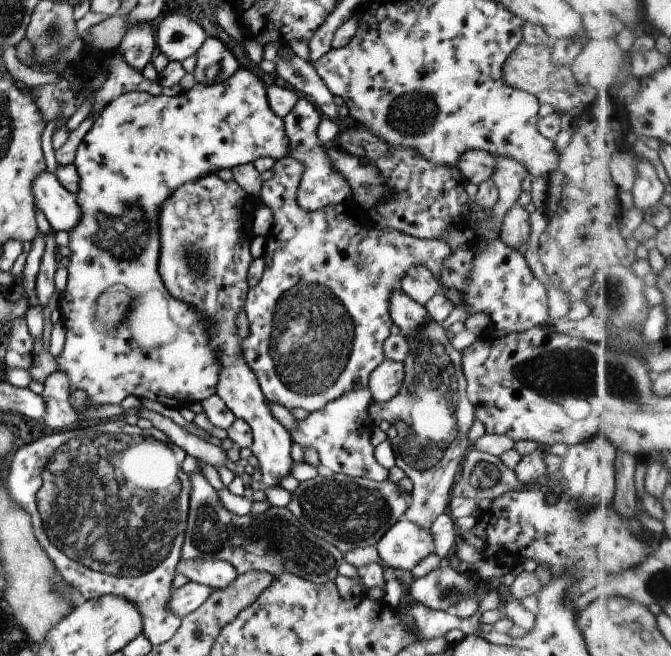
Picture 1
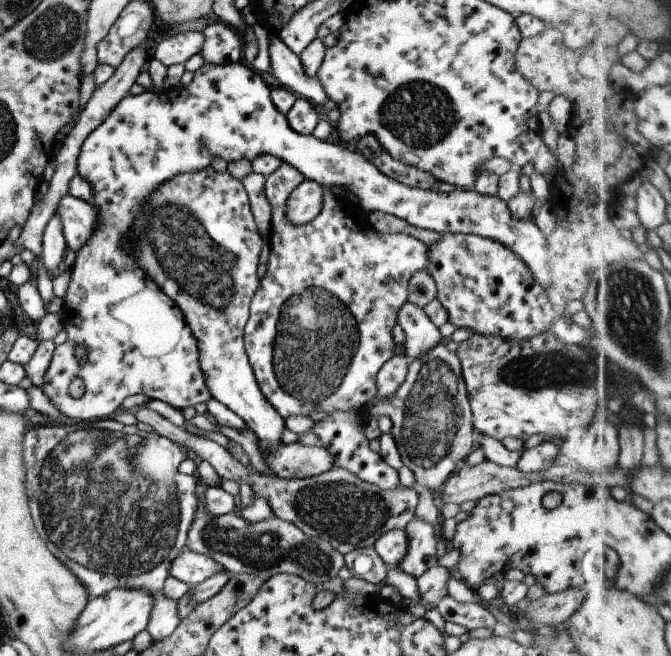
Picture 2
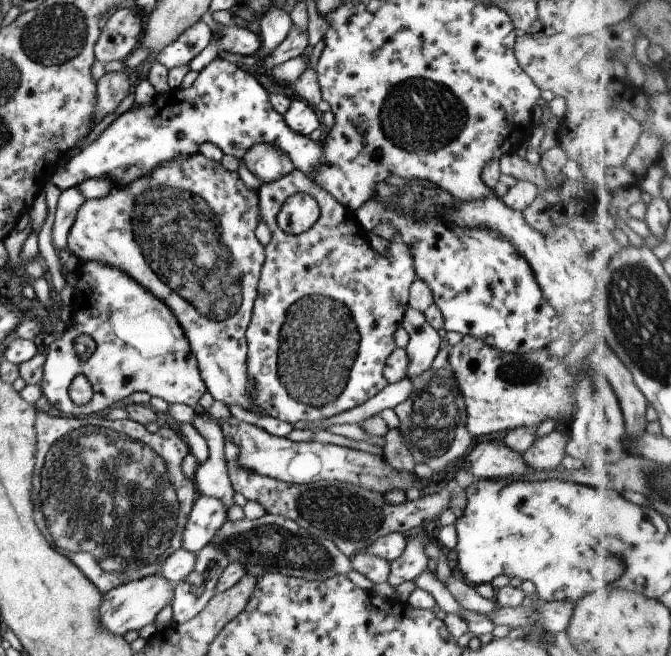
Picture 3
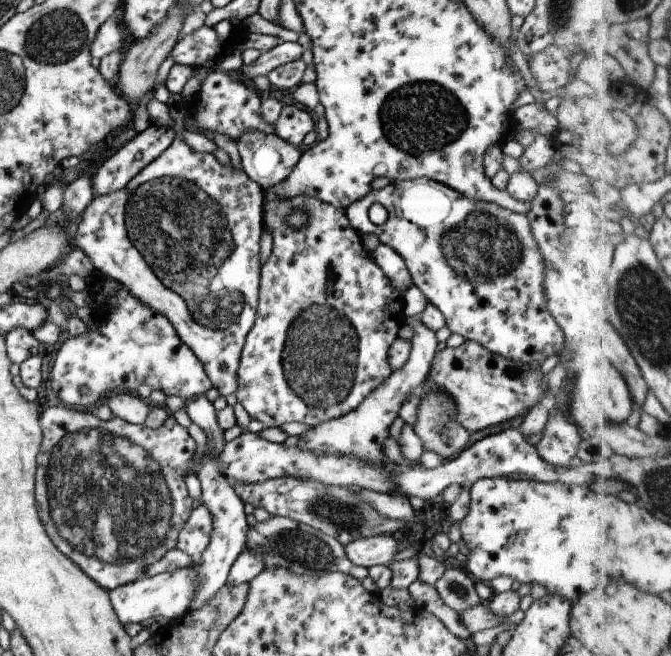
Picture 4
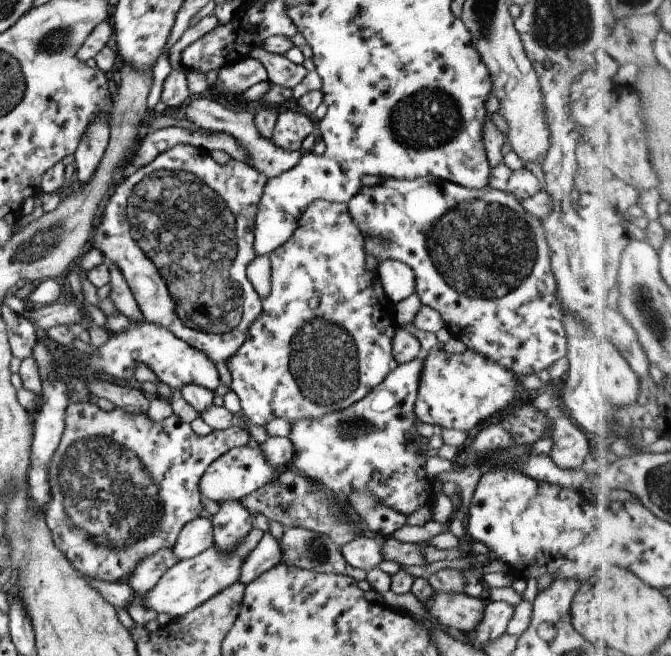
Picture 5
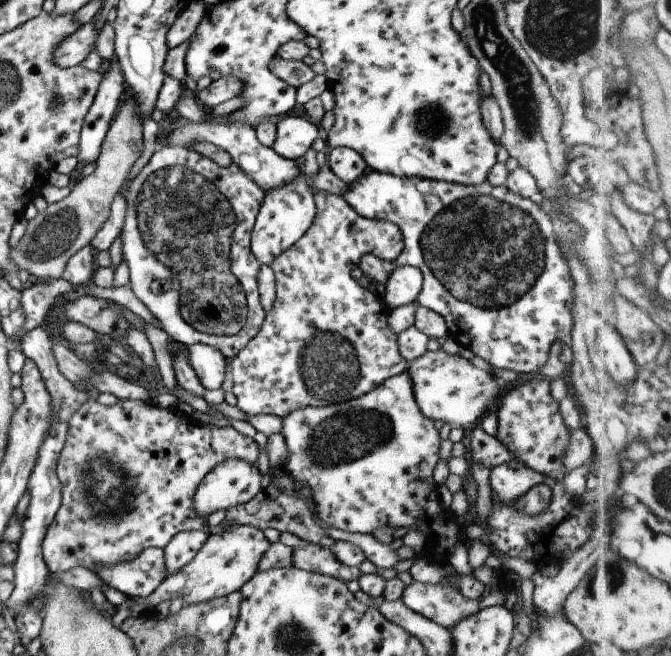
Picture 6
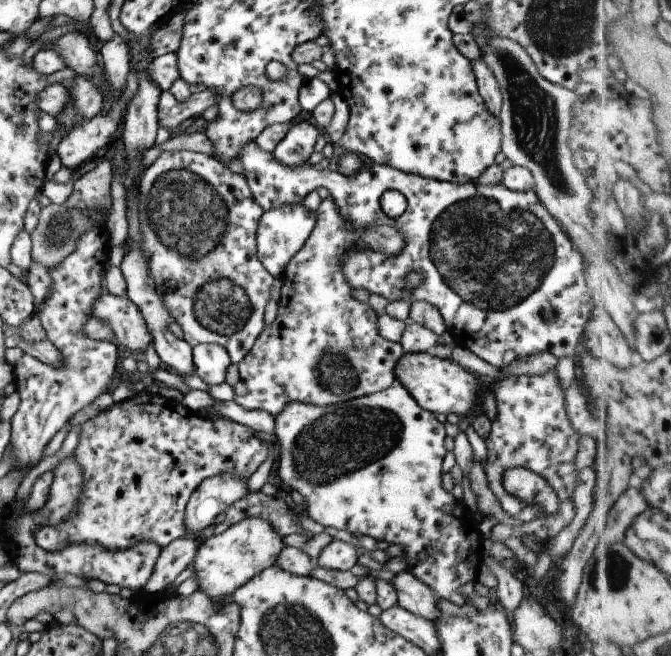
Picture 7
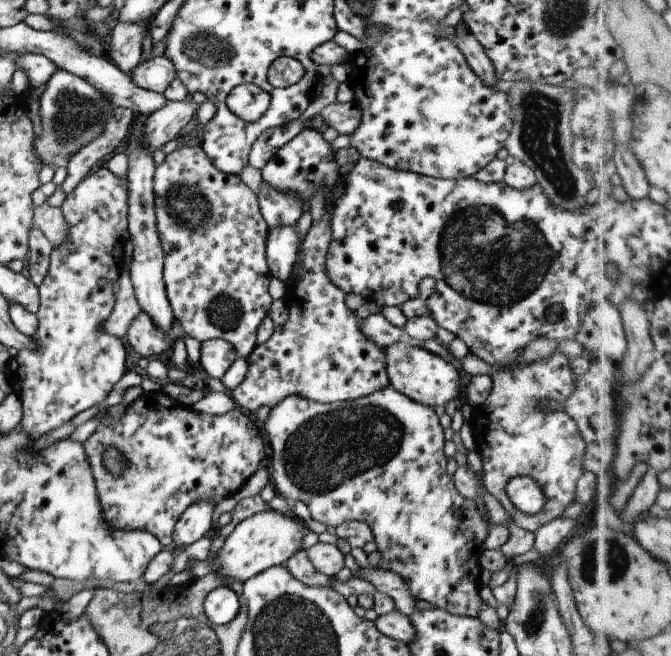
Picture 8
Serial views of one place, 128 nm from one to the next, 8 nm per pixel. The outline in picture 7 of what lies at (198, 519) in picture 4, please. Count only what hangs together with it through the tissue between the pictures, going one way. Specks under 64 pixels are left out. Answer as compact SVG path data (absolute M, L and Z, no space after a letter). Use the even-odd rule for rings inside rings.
M185 536L161 548L153 564L151 576L147 578L143 589L157 596L165 592L165 586L169 586L177 578L179 572L185 570L189 562L193 560L199 541L200 538Z

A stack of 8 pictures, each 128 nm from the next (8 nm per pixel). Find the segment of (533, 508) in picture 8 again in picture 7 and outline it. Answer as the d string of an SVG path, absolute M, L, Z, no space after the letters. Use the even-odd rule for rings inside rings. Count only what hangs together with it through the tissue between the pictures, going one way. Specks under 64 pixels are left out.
M507 468L501 474L501 482L509 496L533 504L549 516L559 506L560 500L557 500L553 488L541 476L526 468Z

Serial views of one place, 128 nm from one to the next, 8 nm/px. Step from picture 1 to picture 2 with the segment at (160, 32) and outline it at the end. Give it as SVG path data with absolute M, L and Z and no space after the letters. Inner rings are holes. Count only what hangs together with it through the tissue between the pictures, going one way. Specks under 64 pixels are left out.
M177 32L169 34L150 50L150 58L156 59L166 68L184 62L200 52L204 37L201 32Z

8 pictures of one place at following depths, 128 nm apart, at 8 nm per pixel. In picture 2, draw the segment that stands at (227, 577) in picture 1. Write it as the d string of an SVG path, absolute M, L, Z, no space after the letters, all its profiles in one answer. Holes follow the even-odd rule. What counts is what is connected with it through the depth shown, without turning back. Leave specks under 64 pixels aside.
M184 547L180 554L172 561L170 576L184 582L188 586L204 582L213 574L222 572L223 566L207 556L186 550Z

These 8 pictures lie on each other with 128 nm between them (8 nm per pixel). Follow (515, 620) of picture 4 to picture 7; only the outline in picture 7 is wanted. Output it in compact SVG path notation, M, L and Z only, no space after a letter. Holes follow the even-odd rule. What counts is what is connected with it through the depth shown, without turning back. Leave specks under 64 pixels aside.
M409 571L397 572L389 580L389 584L395 588L398 605L415 616L433 621L439 616L436 596L433 590L417 580Z

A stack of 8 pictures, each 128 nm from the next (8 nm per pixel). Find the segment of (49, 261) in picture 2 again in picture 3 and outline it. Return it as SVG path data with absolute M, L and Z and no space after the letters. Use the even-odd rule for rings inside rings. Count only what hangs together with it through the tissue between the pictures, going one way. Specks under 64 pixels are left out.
M75 187L61 191L55 210L55 218L51 226L51 242L56 252L66 249L66 238L77 208L85 202L83 194Z

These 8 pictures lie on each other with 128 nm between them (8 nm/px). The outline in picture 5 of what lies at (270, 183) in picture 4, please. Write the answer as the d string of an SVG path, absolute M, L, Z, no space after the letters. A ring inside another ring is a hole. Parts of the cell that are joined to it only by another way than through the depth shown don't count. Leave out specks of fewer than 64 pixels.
M209 93L201 94L201 98L193 98L185 108L185 117L199 129L221 132L231 136L246 153L248 164L253 168L253 171L267 179L280 176L283 172L294 168L302 156L299 150L285 150L273 144L271 138L259 134L258 130L255 129L254 116L249 112L245 112L245 110L231 111L227 100L219 100Z

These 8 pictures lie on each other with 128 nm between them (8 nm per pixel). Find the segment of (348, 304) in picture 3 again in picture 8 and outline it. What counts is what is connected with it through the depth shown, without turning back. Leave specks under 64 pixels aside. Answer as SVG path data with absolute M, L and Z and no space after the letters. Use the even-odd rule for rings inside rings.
M322 215L313 222L298 249L299 274L285 283L283 304L287 306L287 321L275 326L266 342L253 348L247 356L244 380L231 391L230 397L237 406L251 414L261 406L273 409L287 396L297 396L317 403L348 402L359 399L390 385L386 372L386 350L361 333L362 320L344 304L344 293L336 288L326 274L326 257L331 237L330 220Z

